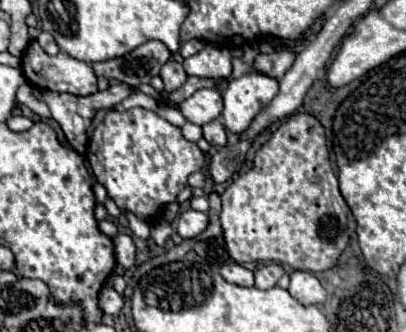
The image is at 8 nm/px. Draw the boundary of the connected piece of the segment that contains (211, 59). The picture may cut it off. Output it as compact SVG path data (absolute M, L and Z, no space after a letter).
M210 43L200 53L184 59L184 69L196 77L228 77L232 73L232 55L226 47Z

